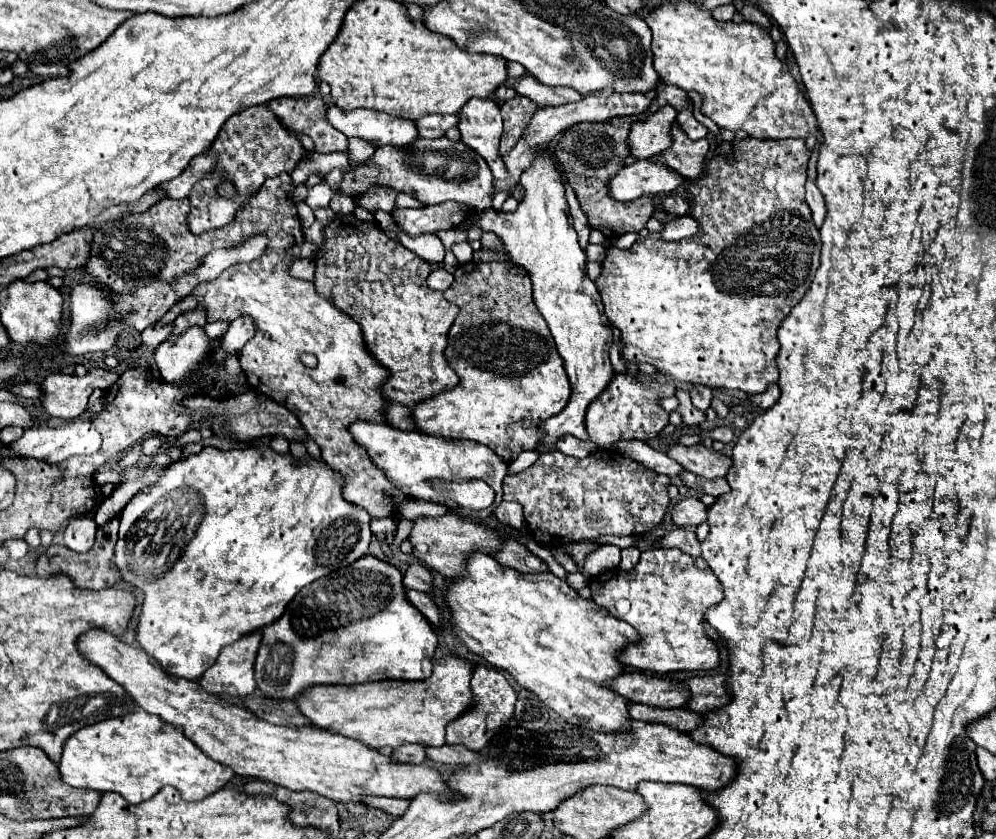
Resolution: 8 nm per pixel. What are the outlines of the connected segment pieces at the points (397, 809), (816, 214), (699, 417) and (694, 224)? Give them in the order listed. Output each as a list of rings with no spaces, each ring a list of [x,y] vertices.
[[[369,796],[366,802],[371,807],[382,809],[395,817],[402,816],[409,806],[409,801],[397,798]]]
[[[808,183],[806,185],[806,203],[810,205],[812,209],[812,219],[814,219],[814,225],[820,229],[822,223],[824,223],[824,217],[826,217],[826,203],[824,203],[824,195],[820,193],[820,189],[814,185],[814,183]]]
[[[678,389],[678,391],[676,391],[676,397],[678,397],[678,401],[680,401],[678,411],[680,411],[682,421],[686,426],[698,426],[700,421],[704,421],[704,419],[706,419],[706,417],[704,417],[704,413],[702,413],[702,411],[698,411],[698,409],[690,403],[690,395],[688,395],[686,391]]]
[[[684,215],[684,217],[676,217],[672,221],[668,221],[662,229],[662,239],[666,241],[680,241],[680,239],[688,239],[688,237],[696,237],[700,235],[702,229],[700,229],[700,223],[696,219],[692,219],[690,215]]]

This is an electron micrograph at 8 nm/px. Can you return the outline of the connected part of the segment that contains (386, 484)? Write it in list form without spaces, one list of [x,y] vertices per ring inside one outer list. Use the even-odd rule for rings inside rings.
[[[290,175],[266,179],[264,185],[252,193],[252,205],[240,205],[230,224],[202,235],[194,235],[188,227],[190,199],[166,197],[146,213],[110,219],[98,227],[84,269],[96,283],[110,291],[132,295],[138,287],[146,287],[152,281],[174,285],[178,277],[200,267],[214,249],[236,249],[252,235],[266,235],[268,247],[258,259],[232,265],[214,281],[200,283],[192,295],[198,297],[198,307],[206,309],[208,321],[232,323],[242,315],[254,319],[256,333],[239,355],[250,387],[274,399],[278,405],[288,407],[300,419],[308,435],[322,449],[322,459],[342,477],[342,495],[346,501],[364,507],[372,517],[390,517],[402,493],[370,463],[366,451],[348,433],[348,425],[356,419],[386,423],[386,401],[380,395],[380,385],[386,381],[388,371],[368,355],[362,343],[362,329],[348,313],[338,309],[330,299],[324,299],[312,281],[290,275],[290,263],[300,257],[304,243],[292,195],[294,183]],[[300,353],[316,355],[318,365],[314,369],[306,367],[300,361]]]

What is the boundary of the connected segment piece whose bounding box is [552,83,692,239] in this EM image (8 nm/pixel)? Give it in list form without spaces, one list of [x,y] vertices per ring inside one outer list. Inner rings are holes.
[[[666,83],[658,85],[658,95],[652,101],[652,105],[648,107],[648,111],[644,111],[642,115],[632,115],[632,117],[618,117],[612,121],[586,121],[582,123],[582,133],[570,133],[562,137],[562,149],[554,149],[552,157],[554,163],[558,165],[562,177],[572,185],[572,189],[576,191],[576,197],[580,201],[580,207],[584,211],[584,215],[588,217],[590,227],[602,231],[608,239],[616,239],[624,233],[630,231],[640,231],[646,227],[648,219],[654,213],[654,195],[642,195],[636,201],[628,201],[628,203],[620,203],[614,201],[610,197],[608,191],[608,183],[610,179],[624,167],[624,159],[630,157],[630,147],[628,147],[628,135],[630,135],[630,127],[636,121],[644,121],[646,117],[650,117],[652,113],[656,113],[660,107],[664,105],[672,105],[676,111],[682,111],[686,107],[692,105],[690,97],[686,91],[678,89],[678,87],[670,87]]]

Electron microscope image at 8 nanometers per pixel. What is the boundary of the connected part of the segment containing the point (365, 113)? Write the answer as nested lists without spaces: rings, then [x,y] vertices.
[[[336,105],[328,107],[328,121],[342,131],[346,137],[358,137],[374,147],[408,147],[418,137],[416,125],[392,117],[382,111],[370,111],[370,109],[354,109],[354,111],[342,111]]]

